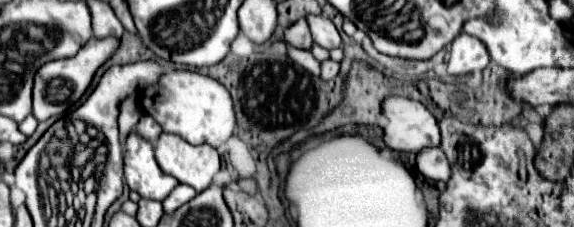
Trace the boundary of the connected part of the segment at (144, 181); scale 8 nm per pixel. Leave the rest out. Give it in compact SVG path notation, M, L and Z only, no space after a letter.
M132 131L124 141L124 177L132 191L138 191L144 199L156 199L156 201L164 201L170 195L170 191L178 185L178 179L166 175L158 167L152 143L142 139L136 131Z

